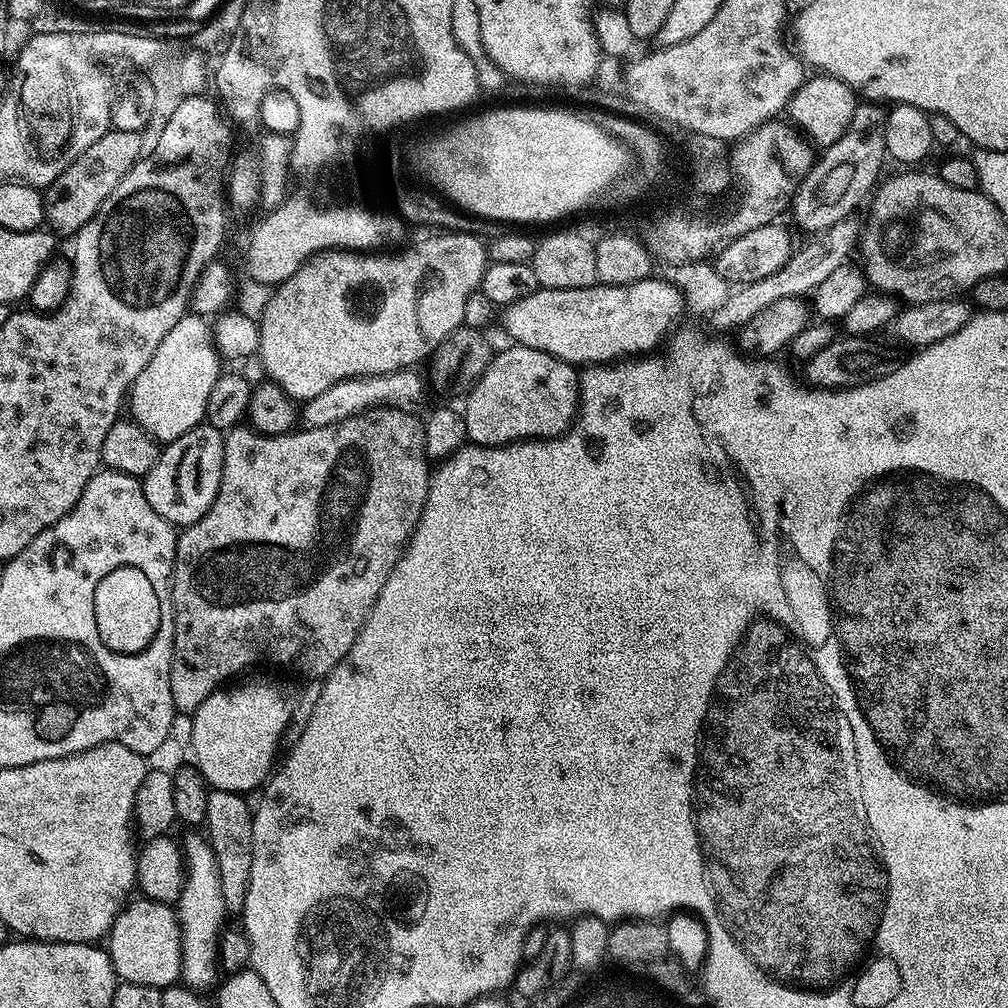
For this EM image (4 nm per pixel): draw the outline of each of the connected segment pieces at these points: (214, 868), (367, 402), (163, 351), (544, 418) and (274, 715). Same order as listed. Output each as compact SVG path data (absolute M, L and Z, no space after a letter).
M207 839L187 845L184 889L176 908L182 934L182 980L196 990L204 987L216 976L216 955L220 952L220 927L224 924L226 909L222 902L222 890L218 878L218 866Z
M416 370L387 372L377 376L352 376L348 380L330 386L330 390L322 390L314 398L303 401L302 420L308 428L325 428L331 424L340 424L372 408L398 408L401 412L412 412L420 404L424 396L426 380Z
M185 314L171 329L166 338L154 350L154 358L146 362L146 370L130 389L131 419L141 424L157 440L167 442L177 440L192 428L197 428L204 420L206 398L214 390L214 382L222 374L222 357L216 351L212 339L212 328L203 316Z
M513 343L505 352L497 351L482 378L467 393L468 400L462 407L468 440L481 444L483 448L501 448L507 444L518 444L526 440L555 440L572 427L580 407L581 373L565 360L554 358L542 350L527 348Z
M248 680L245 684L235 684L217 688L210 694L210 698L206 698L206 702L202 702L202 706L196 708L191 717L192 752L196 755L195 767L213 789L249 794L252 791L255 793L277 767L281 755L280 740L282 744L288 724L293 719L294 700L288 697L282 685L272 680Z

